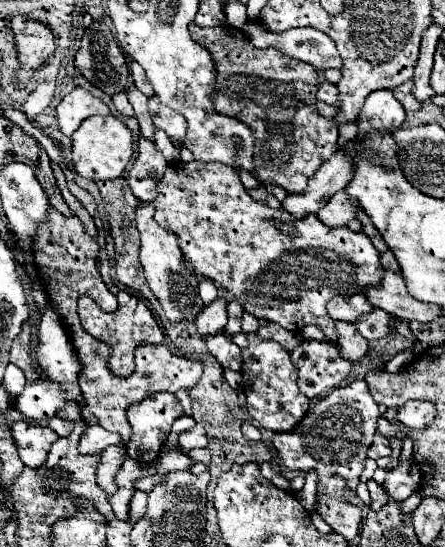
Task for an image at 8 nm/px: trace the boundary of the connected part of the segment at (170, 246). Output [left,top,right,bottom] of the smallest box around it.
[135,203,203,321]

